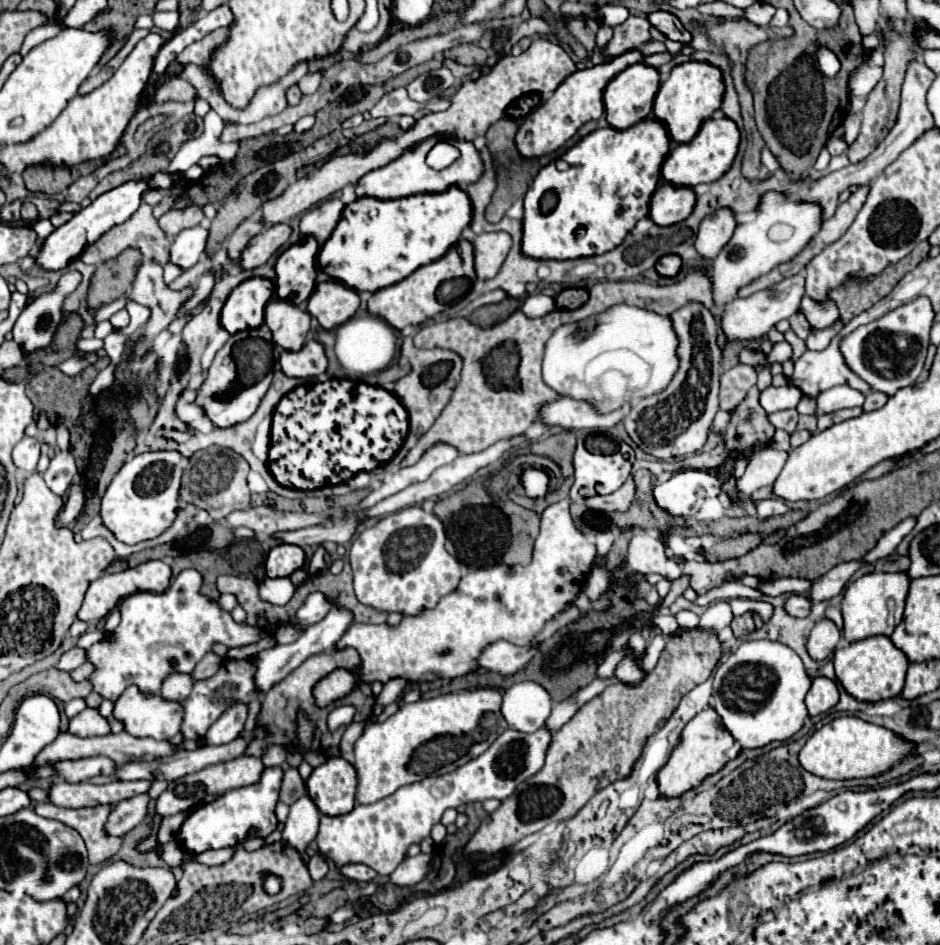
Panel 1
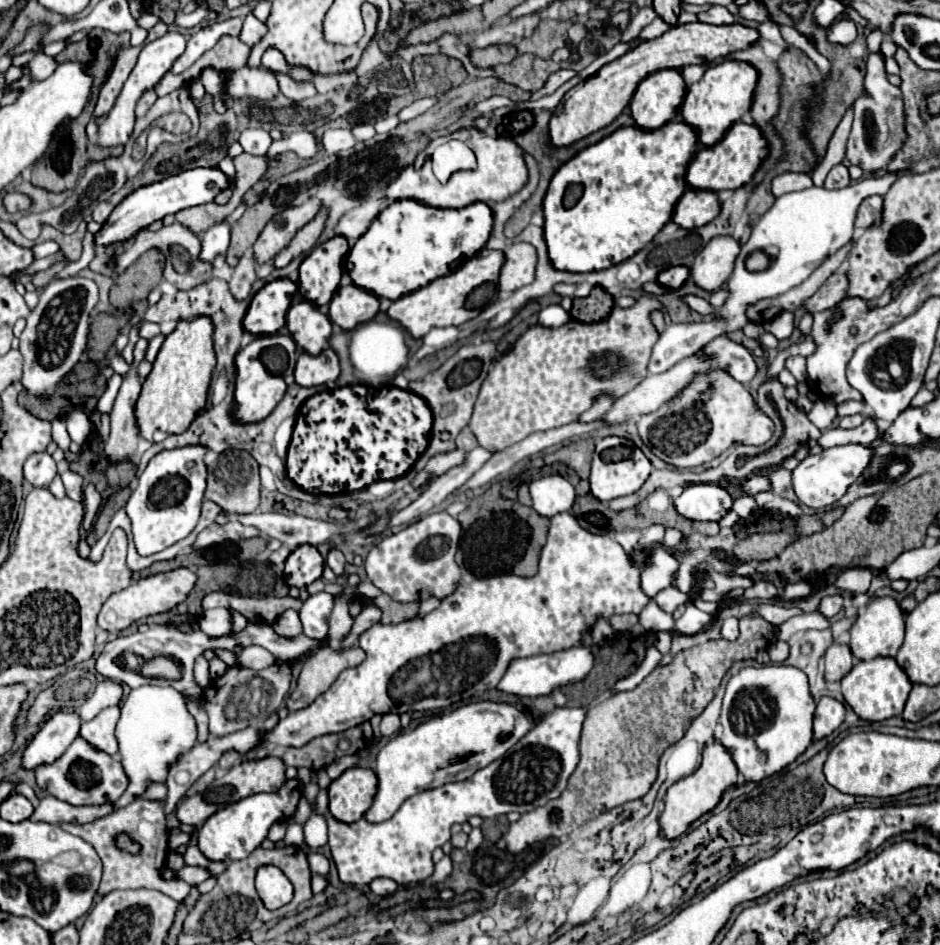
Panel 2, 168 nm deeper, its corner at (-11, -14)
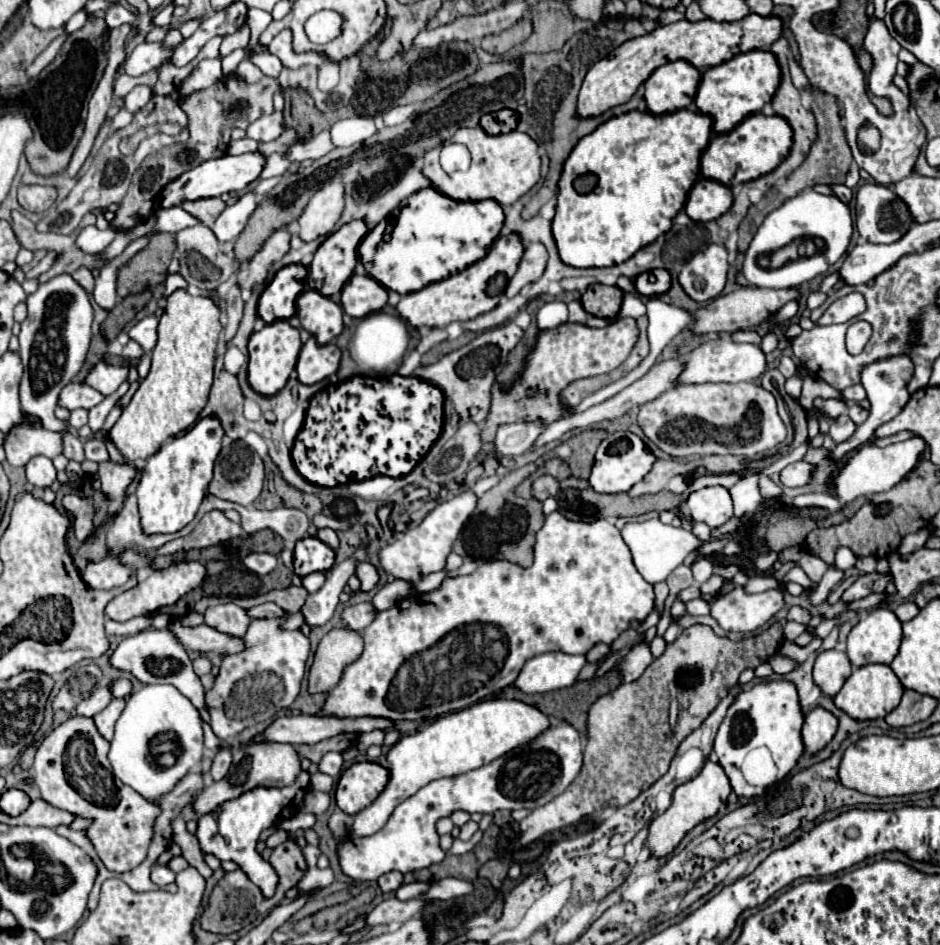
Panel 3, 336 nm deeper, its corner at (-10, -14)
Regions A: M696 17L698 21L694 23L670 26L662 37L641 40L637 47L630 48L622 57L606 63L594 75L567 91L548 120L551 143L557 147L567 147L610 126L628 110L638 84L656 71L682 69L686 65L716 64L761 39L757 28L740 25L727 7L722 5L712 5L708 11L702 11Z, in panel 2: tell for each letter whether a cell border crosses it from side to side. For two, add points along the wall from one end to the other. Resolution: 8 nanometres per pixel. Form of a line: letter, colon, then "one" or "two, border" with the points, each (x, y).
A: two, border (698, 20), (711, 24), (729, 24), (735, 21)

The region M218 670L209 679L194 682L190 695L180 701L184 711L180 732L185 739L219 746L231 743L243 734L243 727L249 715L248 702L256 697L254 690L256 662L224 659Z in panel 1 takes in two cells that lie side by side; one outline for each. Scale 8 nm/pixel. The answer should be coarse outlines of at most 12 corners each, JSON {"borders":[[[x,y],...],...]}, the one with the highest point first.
{"borders":[[[224,659],[180,701],[180,732],[202,742],[237,701],[256,697],[255,660]],[[237,701],[209,727],[202,744],[219,746],[242,736],[248,703]]]}

